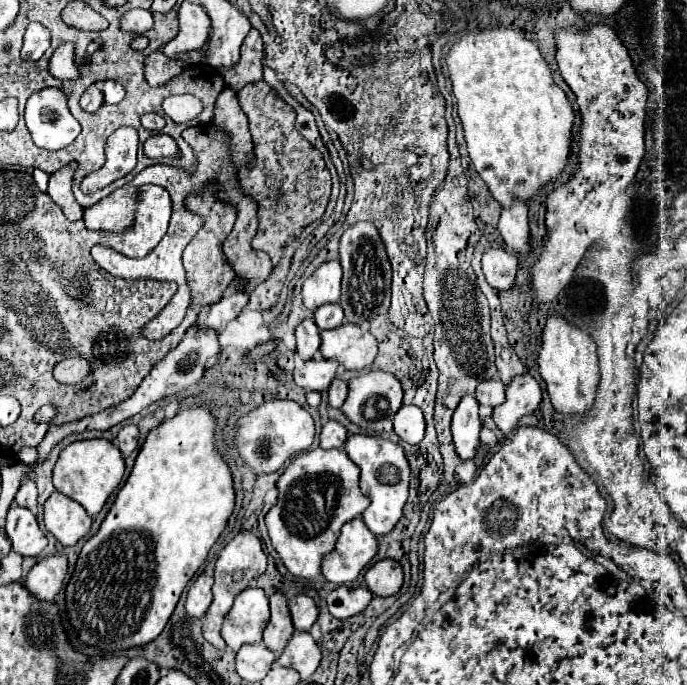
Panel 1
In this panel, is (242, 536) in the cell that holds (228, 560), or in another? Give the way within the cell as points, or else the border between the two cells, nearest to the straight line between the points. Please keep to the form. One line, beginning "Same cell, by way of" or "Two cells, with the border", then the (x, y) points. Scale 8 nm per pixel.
Same cell, by way of (232, 548)

